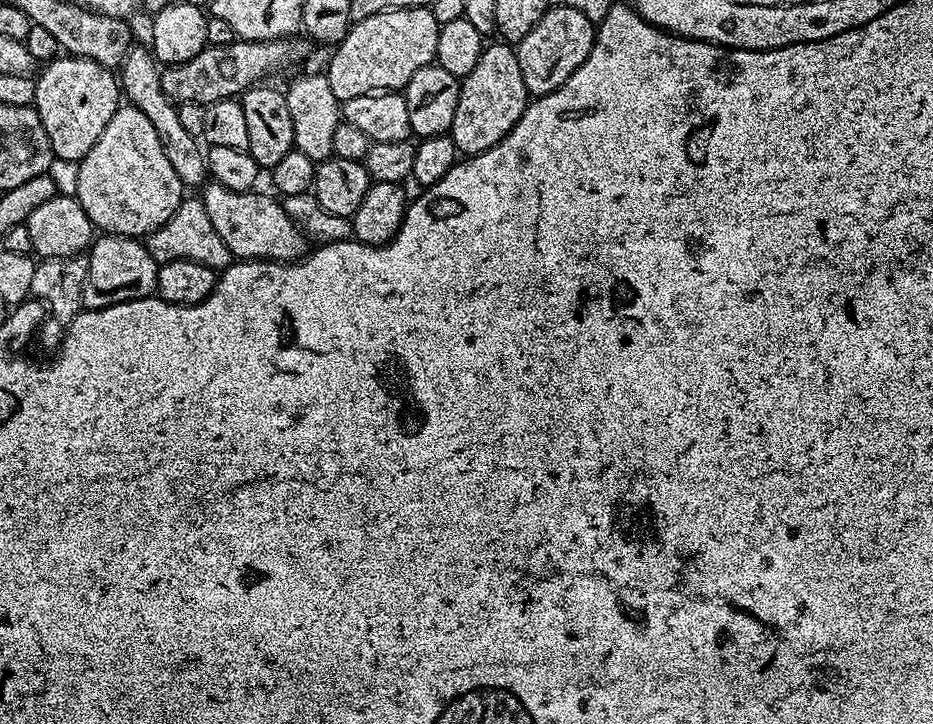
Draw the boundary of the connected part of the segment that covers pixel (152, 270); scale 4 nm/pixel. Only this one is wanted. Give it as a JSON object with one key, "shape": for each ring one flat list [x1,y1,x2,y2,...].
{"shape":[[97,235,86,255,88,269,82,286,82,305,85,309,97,312,106,306,134,302,155,293,160,265,150,256,146,244,137,237]]}

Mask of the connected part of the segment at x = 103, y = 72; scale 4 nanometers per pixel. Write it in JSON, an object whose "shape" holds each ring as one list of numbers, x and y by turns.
{"shape":[[61,54,43,65,40,76,35,77,36,98,34,107,42,126,46,126,46,138,50,138,52,154,58,160,82,162,94,142,102,138,106,122,122,107,122,89,117,73,102,67,98,62,81,56]]}

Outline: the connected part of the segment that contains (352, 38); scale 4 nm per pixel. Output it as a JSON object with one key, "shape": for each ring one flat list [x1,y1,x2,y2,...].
{"shape":[[431,7,394,10,355,21,344,41,331,49,326,75,334,98,343,102,373,92,403,90,422,66,435,61,440,25]]}

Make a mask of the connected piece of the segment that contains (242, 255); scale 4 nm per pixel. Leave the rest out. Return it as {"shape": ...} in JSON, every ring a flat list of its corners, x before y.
{"shape":[[215,182,209,183,203,192,205,210,233,257,240,260,275,260,281,264,291,264,292,261,303,260,308,255,309,237,304,235,300,225,293,222,290,214,286,214,283,203,275,195,263,196,260,190,229,192,226,186]]}

